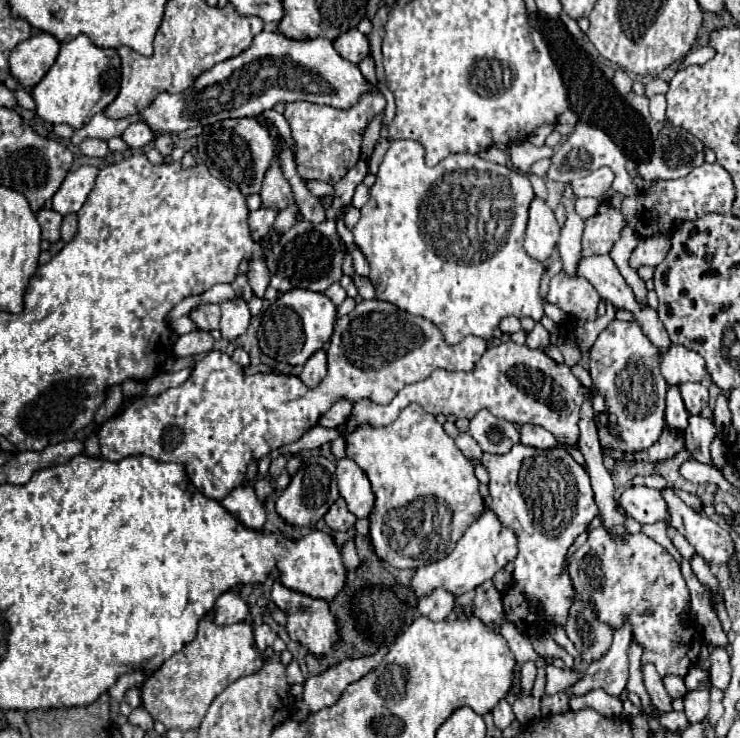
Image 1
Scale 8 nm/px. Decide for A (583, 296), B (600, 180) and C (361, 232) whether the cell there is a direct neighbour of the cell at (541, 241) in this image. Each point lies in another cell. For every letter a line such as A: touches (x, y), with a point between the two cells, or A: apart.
A: apart
B: apart
C: touches (524, 235)

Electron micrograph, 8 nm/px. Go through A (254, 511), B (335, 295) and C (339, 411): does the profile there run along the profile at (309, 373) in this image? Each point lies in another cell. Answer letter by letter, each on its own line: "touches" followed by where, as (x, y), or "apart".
A: apart
B: apart
C: apart

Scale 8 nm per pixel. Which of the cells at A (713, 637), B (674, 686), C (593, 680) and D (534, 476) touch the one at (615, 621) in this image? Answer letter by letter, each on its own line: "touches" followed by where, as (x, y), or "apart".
A: touches (685, 583)
B: touches (673, 674)
C: touches (630, 628)
D: touches (571, 578)

